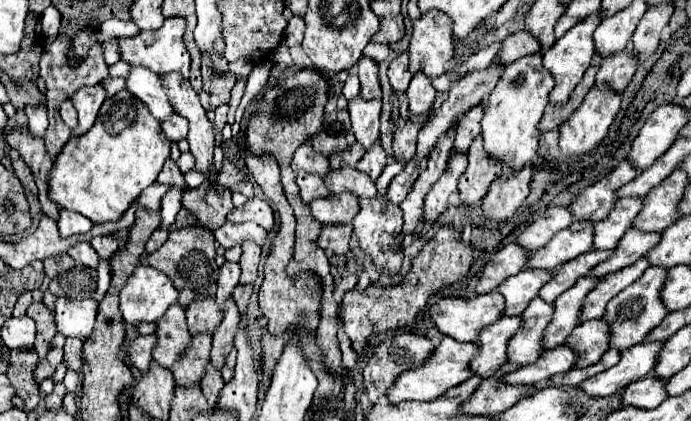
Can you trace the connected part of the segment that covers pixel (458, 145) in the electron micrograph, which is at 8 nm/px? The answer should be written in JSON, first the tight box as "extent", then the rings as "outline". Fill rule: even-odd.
{"extent":[452,104,482,152],"outline":[[[482,104],[474,106],[470,112],[466,112],[466,116],[462,116],[456,128],[452,152],[466,152],[470,148],[472,140],[480,134],[480,120],[482,120]]]}

